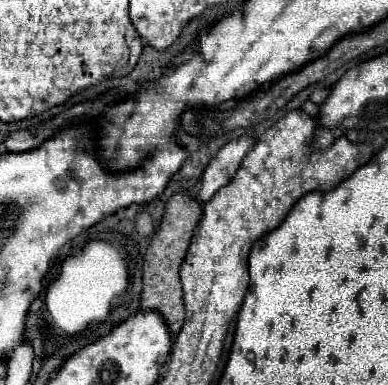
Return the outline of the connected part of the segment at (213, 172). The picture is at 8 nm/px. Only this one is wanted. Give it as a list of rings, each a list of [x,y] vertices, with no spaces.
[[[244,136],[240,140],[228,142],[206,166],[204,174],[202,174],[202,188],[196,196],[198,202],[208,202],[214,192],[222,186],[226,186],[230,182],[230,178],[234,178],[242,158],[248,154],[250,146],[254,146],[254,140]]]

